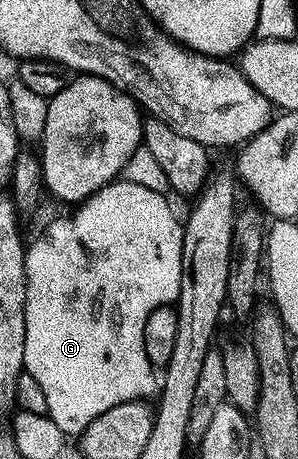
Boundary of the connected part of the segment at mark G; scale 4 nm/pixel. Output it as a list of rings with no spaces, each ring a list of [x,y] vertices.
[[[125,181],[109,183],[101,187],[95,195],[89,195],[73,208],[74,215],[67,219],[58,219],[46,227],[46,232],[33,244],[26,248],[26,304],[24,305],[24,365],[25,372],[36,379],[40,388],[44,389],[47,401],[46,415],[61,429],[63,436],[81,436],[82,431],[100,413],[108,413],[112,405],[127,403],[133,399],[145,400],[146,395],[155,394],[155,368],[148,361],[148,353],[144,353],[144,321],[148,321],[148,313],[161,307],[174,305],[180,293],[181,279],[181,247],[183,224],[174,216],[170,208],[169,198],[160,193],[152,193],[152,189],[143,189],[141,185],[132,185]]]

